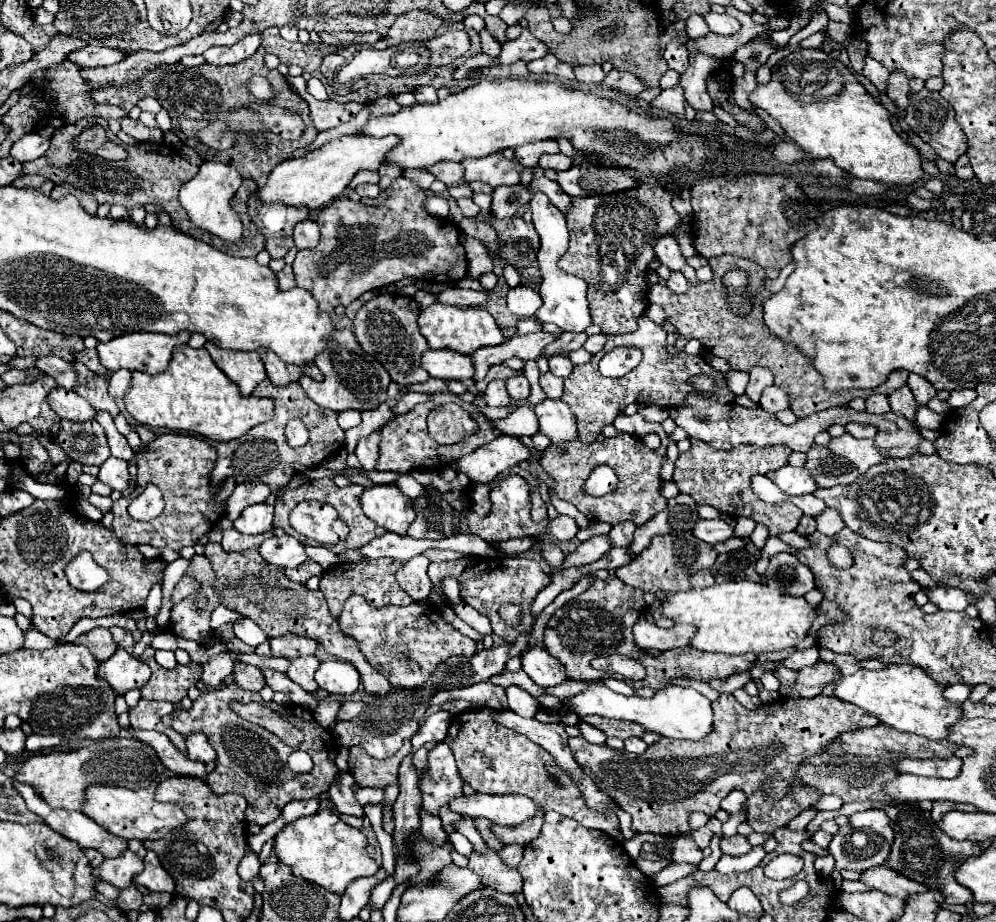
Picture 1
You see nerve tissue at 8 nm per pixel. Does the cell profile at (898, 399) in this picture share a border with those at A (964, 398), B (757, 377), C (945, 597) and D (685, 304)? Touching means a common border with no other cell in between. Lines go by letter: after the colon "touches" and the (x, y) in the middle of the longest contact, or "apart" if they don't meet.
A: apart
B: apart
C: apart
D: touches (896, 388)

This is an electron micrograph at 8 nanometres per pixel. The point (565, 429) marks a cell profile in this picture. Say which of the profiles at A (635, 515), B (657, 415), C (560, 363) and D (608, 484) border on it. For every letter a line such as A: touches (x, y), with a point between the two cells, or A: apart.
A: touches (563, 445)
B: apart
C: apart
D: apart

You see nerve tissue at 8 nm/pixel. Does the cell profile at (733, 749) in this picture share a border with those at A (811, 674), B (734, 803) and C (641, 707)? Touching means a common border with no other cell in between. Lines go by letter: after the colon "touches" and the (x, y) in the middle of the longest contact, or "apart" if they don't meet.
A: touches (803, 697)
B: touches (734, 789)
C: touches (697, 739)

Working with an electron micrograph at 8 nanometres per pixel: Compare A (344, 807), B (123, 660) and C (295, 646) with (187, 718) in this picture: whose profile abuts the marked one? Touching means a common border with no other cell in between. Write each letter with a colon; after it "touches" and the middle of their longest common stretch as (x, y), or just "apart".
A: touches (332, 782)
B: apart
C: apart

